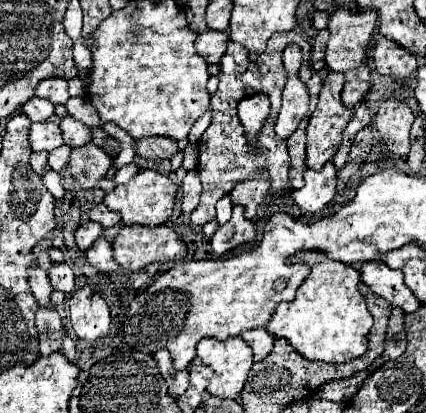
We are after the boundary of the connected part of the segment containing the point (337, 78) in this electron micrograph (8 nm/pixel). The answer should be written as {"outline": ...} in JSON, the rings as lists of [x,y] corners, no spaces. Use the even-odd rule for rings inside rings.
{"outline":[[[330,71],[328,77],[324,79],[324,87],[320,91],[320,101],[310,117],[310,123],[308,123],[308,143],[306,143],[306,165],[314,171],[320,171],[324,167],[324,163],[328,163],[332,159],[332,155],[336,153],[336,147],[340,145],[340,135],[342,135],[342,129],[348,125],[348,119],[352,117],[352,111],[346,109],[340,101],[340,93],[342,93],[342,87],[344,87],[344,75],[340,73],[334,73]]]}

